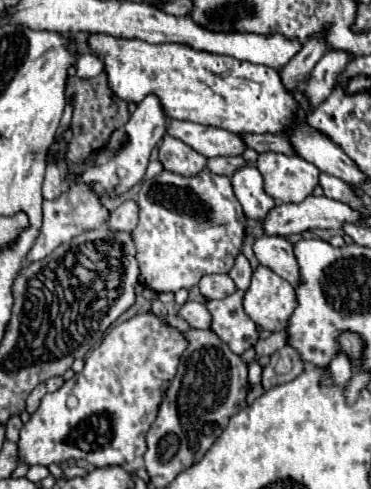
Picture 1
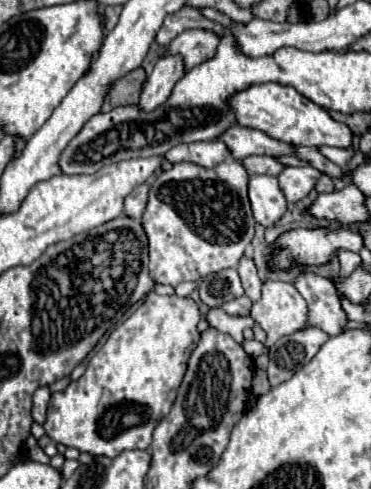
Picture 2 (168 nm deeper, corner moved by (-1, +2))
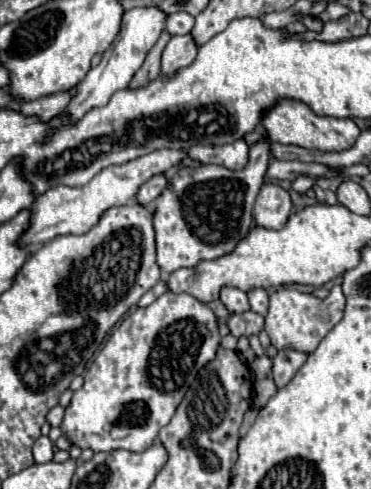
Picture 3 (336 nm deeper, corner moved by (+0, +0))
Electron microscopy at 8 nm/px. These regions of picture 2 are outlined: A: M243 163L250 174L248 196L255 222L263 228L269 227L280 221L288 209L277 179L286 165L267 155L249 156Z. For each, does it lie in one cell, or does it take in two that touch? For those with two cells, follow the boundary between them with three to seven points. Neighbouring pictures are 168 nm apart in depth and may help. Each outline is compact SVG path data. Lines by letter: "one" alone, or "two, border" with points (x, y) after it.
A: two, border (250, 174), (263, 173), (276, 177)

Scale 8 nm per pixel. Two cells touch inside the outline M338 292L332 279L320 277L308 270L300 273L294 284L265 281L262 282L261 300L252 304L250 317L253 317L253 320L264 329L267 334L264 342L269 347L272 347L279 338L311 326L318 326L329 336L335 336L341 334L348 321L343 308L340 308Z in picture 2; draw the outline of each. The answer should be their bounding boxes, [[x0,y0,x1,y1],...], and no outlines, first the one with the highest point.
[[294,270,348,336],[250,281,308,347]]

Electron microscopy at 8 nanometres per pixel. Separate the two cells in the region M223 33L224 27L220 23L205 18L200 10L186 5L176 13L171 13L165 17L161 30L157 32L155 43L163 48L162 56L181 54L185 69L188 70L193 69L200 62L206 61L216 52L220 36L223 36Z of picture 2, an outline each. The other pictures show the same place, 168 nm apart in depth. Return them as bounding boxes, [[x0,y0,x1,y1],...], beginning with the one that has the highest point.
[[155,5,224,49],[161,29,220,69]]

